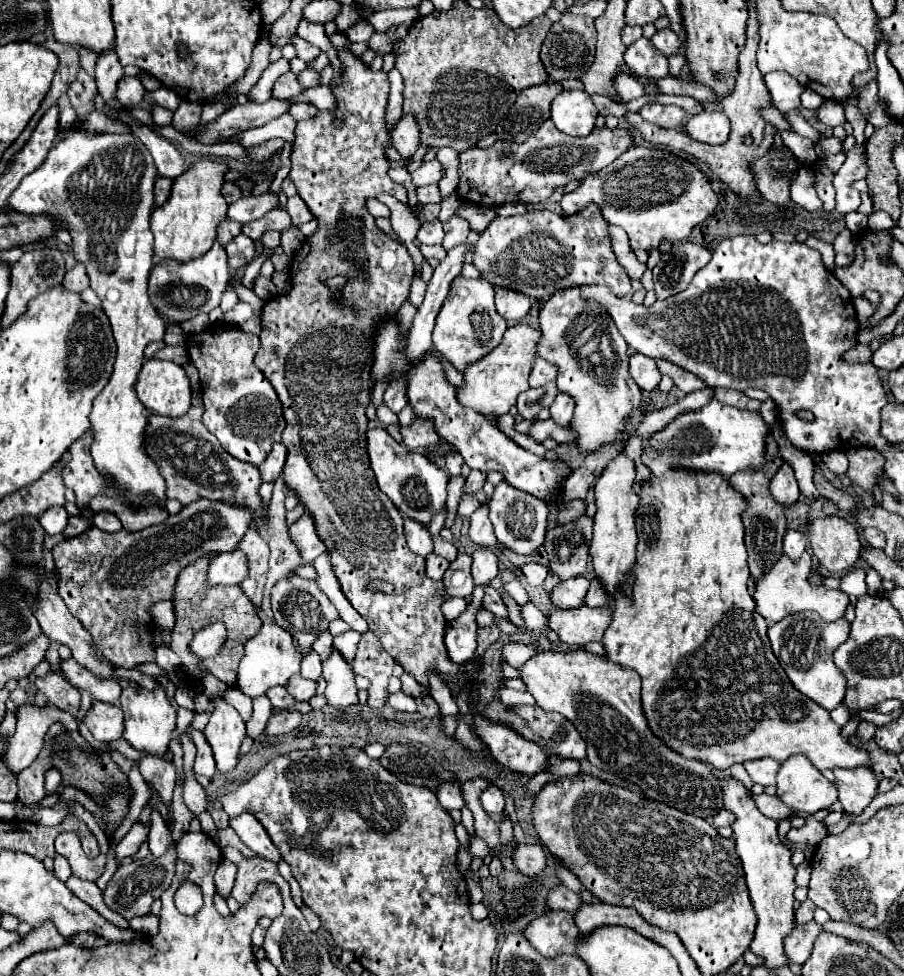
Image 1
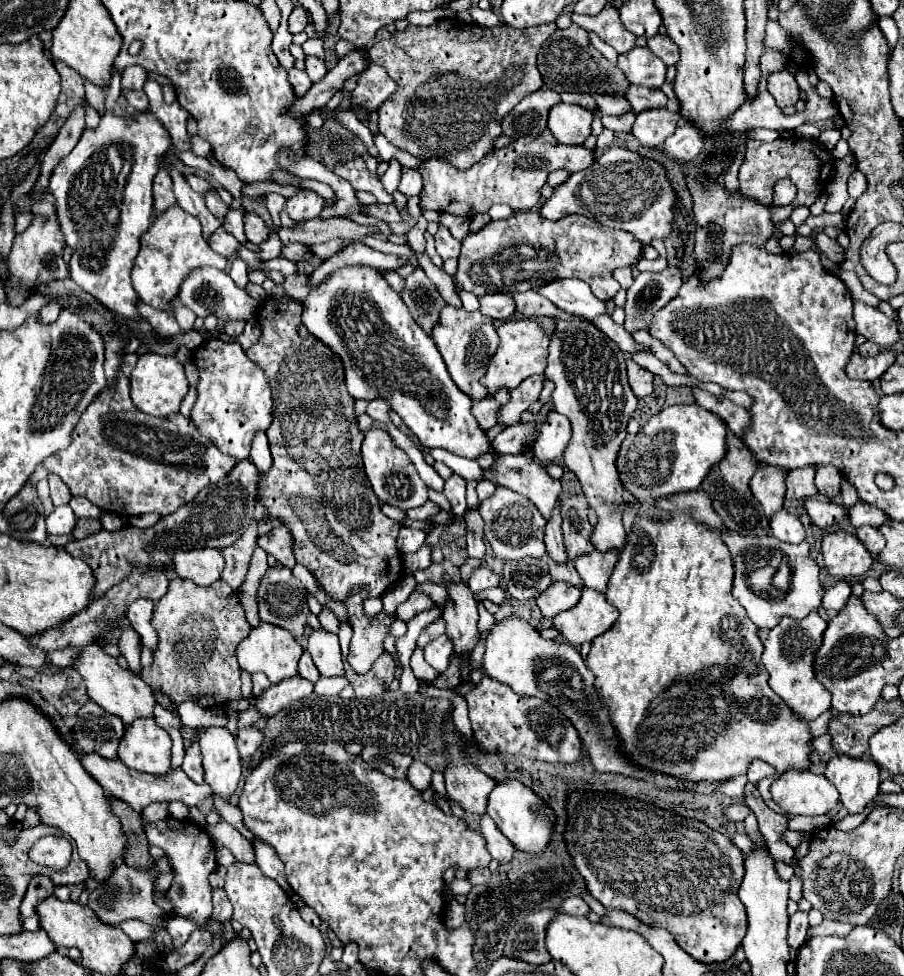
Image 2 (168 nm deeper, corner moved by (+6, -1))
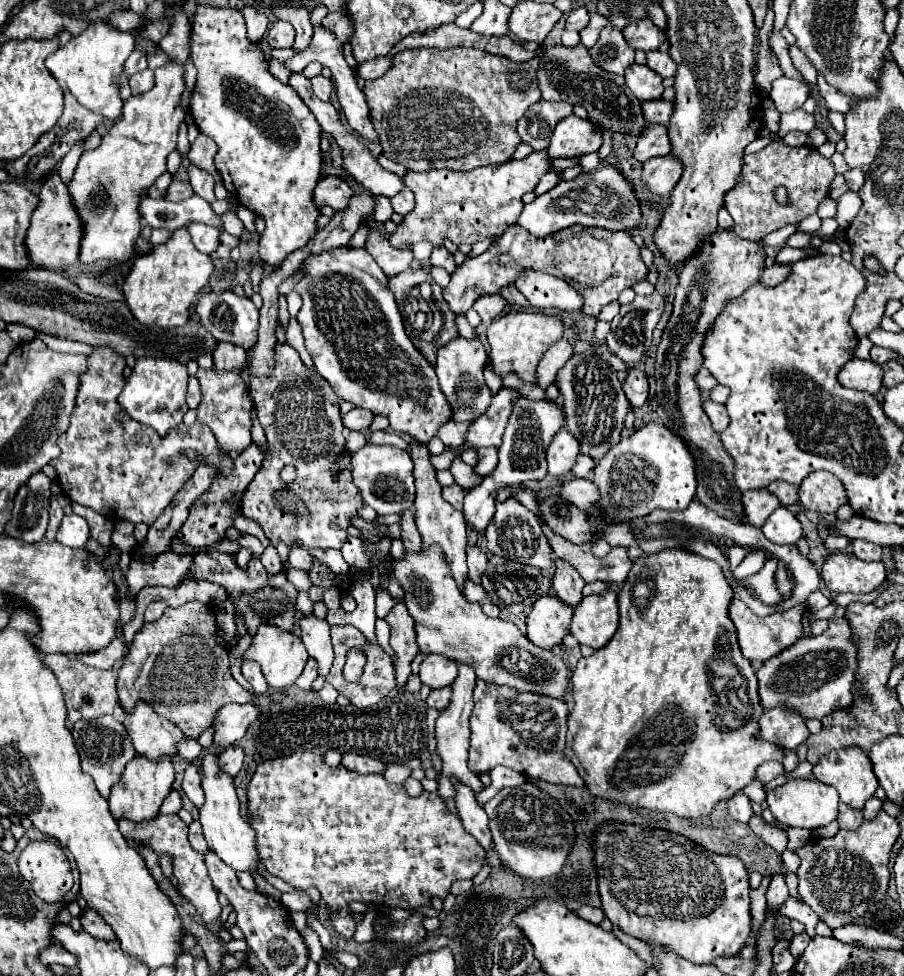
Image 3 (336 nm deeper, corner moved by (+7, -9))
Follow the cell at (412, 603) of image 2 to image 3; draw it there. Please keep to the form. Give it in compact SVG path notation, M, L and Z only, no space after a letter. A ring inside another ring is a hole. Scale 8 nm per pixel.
M398 602L390 614L386 616L386 622L390 626L390 646L396 654L392 660L394 666L394 678L396 678L396 688L398 692L404 690L406 680L410 672L410 662L418 654L418 642L416 642L416 632L414 632L414 620L406 610L404 602Z

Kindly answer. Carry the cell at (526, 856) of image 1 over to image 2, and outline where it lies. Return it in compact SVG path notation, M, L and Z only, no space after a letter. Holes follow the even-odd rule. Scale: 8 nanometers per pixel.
M487 814L481 818L481 834L487 840L487 850L491 852L491 856L495 860L499 860L499 864L507 864L513 860L513 856L517 852L515 846L499 832L495 822Z

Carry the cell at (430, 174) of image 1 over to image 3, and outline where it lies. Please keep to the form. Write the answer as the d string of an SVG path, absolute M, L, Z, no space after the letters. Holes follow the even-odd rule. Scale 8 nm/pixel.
M404 188L400 194L396 194L394 198L390 198L390 202L392 202L392 208L394 208L396 214L406 216L414 208L414 194L408 188Z

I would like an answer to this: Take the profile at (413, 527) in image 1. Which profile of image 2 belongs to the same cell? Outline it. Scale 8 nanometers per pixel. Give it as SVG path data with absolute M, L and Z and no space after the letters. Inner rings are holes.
M403 526L401 532L399 532L397 544L399 544L399 550L401 550L403 554L407 554L407 552L417 552L417 550L423 546L425 538L427 538L425 532L413 530L413 528L409 528L409 526Z

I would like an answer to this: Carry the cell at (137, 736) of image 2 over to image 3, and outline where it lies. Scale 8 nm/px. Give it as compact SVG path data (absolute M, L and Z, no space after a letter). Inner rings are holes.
M136 756L134 760L130 760L130 764L126 764L122 780L114 786L114 792L108 798L112 816L116 820L126 818L126 820L132 820L132 822L138 822L138 824L154 820L160 812L162 800L170 794L172 782L174 782L172 760L160 760L158 764L154 764L154 762L146 760L144 756Z

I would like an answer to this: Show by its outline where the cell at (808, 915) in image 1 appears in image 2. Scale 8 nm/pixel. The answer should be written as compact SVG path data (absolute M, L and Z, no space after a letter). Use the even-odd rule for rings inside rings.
M795 912L791 918L789 918L789 946L791 948L801 948L803 942L805 942L805 936L807 936L807 912Z

